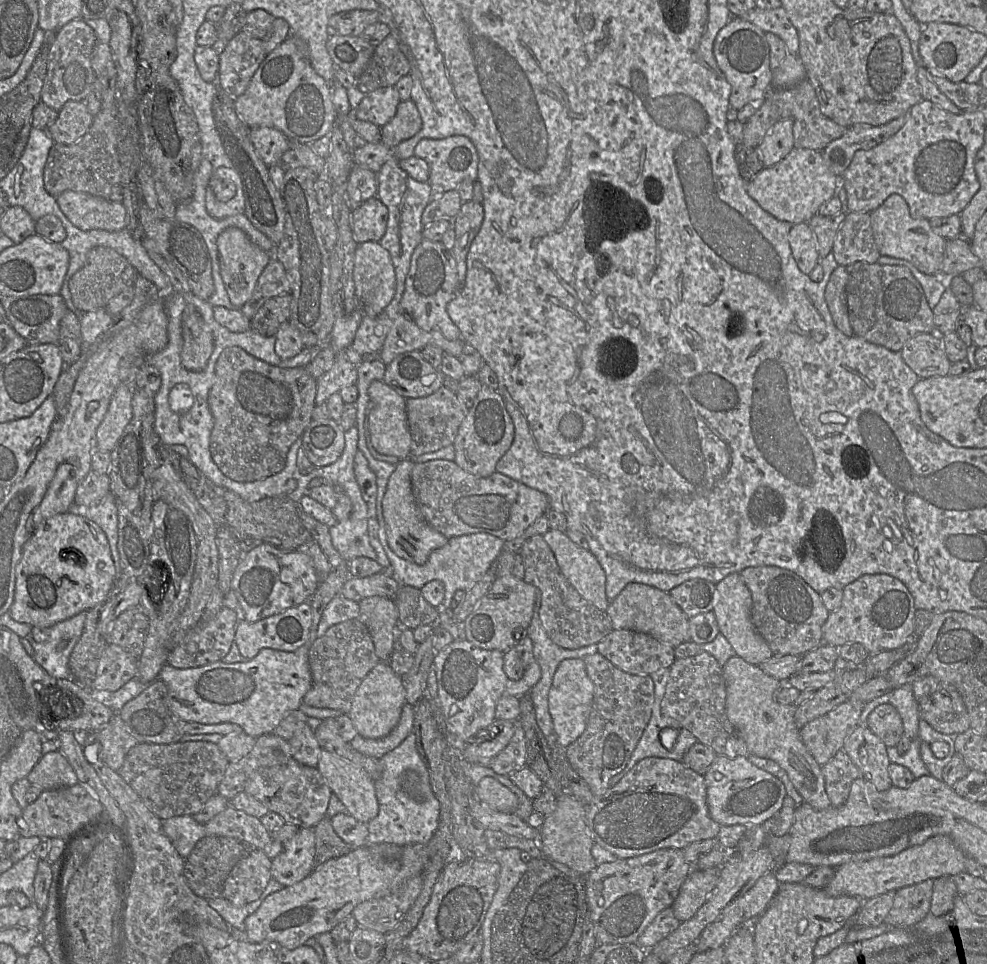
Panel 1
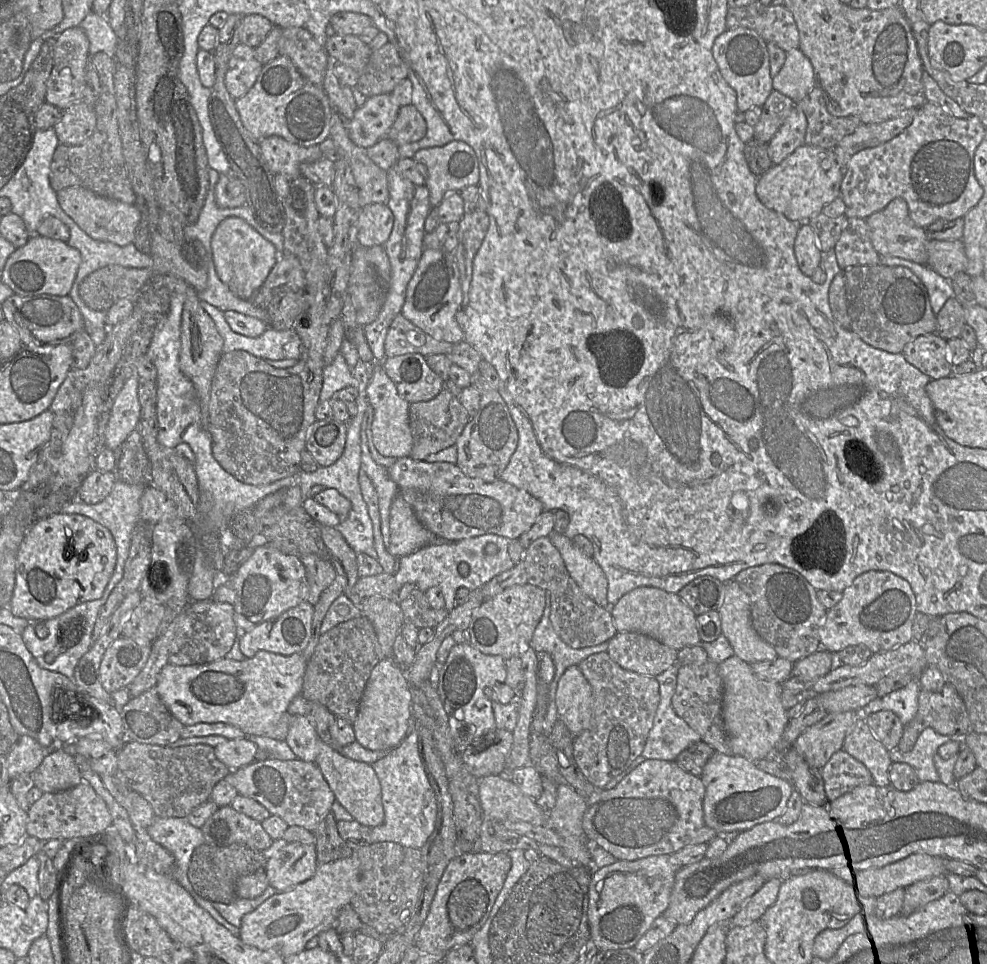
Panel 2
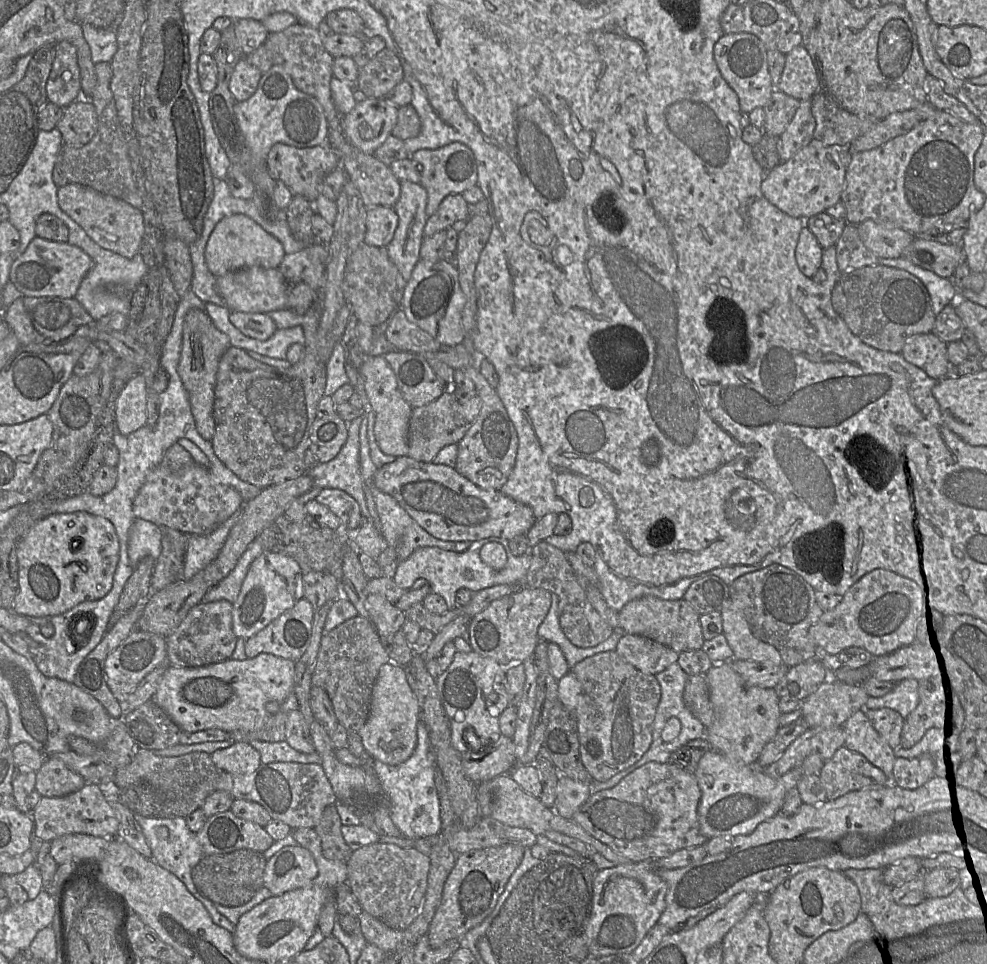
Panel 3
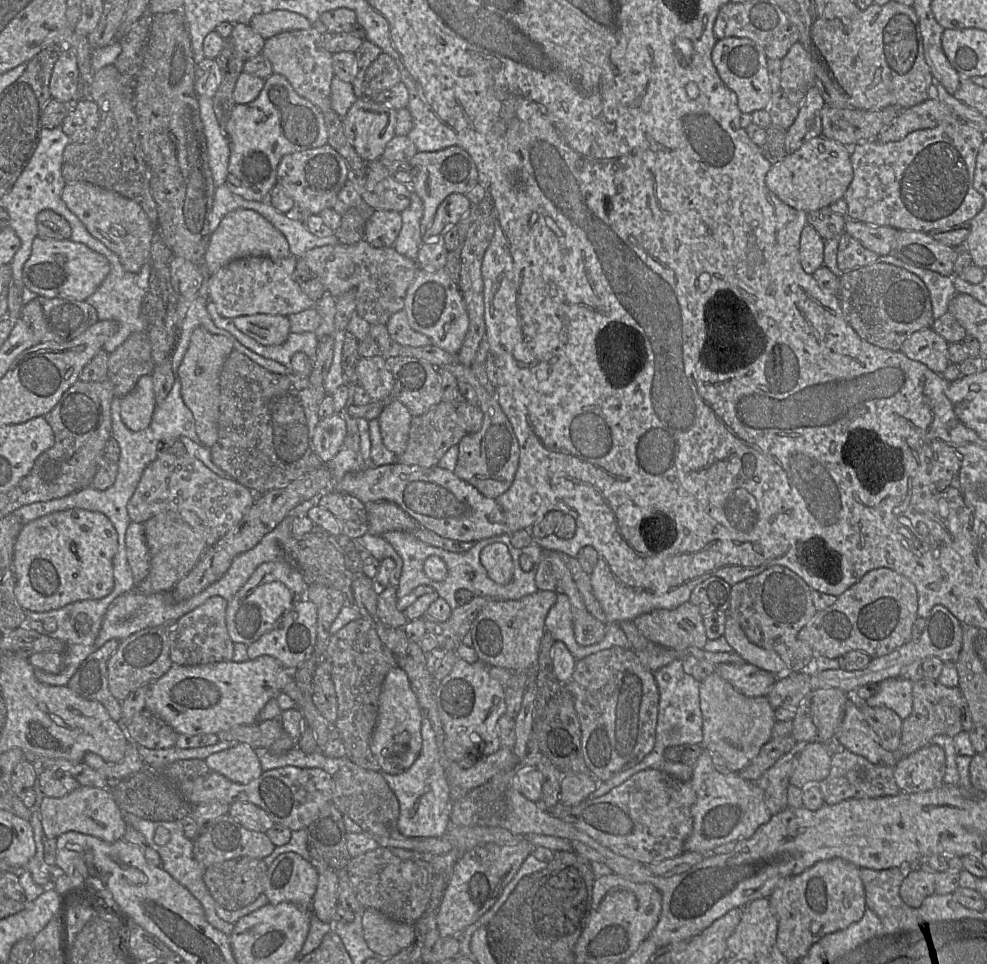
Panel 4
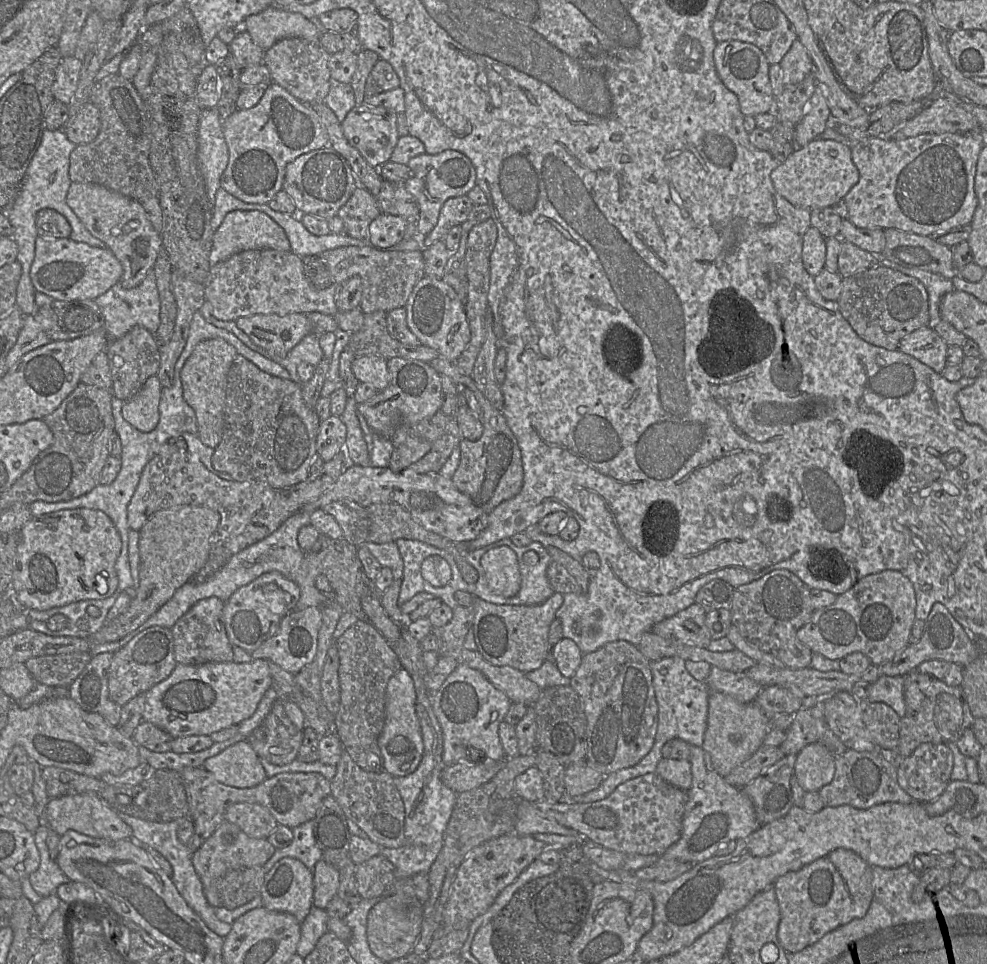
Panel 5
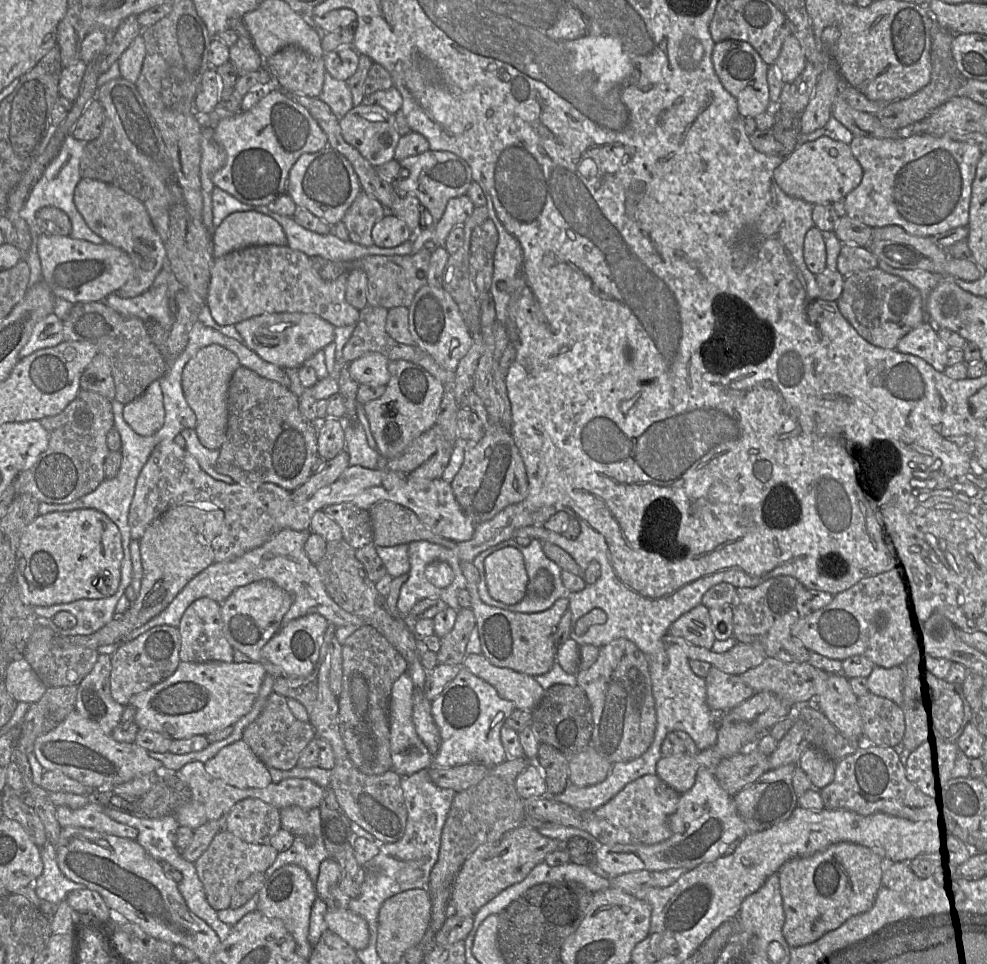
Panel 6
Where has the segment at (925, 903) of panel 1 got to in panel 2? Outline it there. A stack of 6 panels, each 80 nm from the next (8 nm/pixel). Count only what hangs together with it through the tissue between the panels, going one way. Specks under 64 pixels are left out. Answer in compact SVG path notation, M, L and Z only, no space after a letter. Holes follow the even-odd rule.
M938 875L917 881L905 888L901 915L909 915L923 905L942 897L949 891L946 875Z

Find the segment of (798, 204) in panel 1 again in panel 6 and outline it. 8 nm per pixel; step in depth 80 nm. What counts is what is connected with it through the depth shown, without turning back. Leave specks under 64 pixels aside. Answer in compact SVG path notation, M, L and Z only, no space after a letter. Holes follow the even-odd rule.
M822 136L816 140L798 145L774 169L773 177L781 190L790 197L812 205L833 204L844 199L848 193L861 183L863 169L852 154L848 144Z

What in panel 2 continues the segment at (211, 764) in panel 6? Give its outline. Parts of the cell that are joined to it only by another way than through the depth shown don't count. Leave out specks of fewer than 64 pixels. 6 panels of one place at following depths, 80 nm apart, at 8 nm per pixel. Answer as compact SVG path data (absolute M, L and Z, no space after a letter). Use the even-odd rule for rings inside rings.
M247 737L228 739L214 747L216 757L230 770L237 770L255 761L257 745Z

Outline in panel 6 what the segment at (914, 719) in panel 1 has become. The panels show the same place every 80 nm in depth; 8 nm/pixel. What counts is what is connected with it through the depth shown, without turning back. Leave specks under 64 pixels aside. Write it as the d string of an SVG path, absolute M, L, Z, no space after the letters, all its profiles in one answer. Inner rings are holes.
M874 666L866 679L869 693L886 698L902 709L902 673L899 666Z

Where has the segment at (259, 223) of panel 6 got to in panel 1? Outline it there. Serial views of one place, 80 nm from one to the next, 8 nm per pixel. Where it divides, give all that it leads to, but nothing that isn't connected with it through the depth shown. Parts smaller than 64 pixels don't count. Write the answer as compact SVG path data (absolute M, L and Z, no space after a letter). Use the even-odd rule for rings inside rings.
M229 227L219 234L217 248L220 273L230 302L238 309L241 309L252 296L263 269L271 258L275 257L253 243L241 229L236 227Z

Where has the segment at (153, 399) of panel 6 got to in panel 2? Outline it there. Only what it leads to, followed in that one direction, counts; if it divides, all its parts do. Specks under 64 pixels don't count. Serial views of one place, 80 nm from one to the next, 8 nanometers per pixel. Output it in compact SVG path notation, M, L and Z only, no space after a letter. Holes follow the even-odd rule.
M132 375L118 394L105 430L105 447L116 451L134 431L141 418L138 398L139 377Z

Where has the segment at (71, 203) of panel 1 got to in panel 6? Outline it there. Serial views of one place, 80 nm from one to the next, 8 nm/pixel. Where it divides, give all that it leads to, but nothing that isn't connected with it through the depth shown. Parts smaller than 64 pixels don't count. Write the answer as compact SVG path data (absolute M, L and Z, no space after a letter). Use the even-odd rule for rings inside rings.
M82 178L74 190L74 203L85 220L88 227L103 240L117 248L125 251L131 258L134 265L132 277L115 293L122 298L133 298L147 291L159 274L167 265L167 254L163 241L155 230L149 213L144 204L126 193L117 186L90 178Z

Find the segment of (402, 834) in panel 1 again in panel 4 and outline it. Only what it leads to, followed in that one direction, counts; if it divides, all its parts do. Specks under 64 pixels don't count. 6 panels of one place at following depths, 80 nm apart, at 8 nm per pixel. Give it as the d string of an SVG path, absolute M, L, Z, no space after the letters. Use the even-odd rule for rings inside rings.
M423 712L421 736L422 748L420 754L409 769L401 774L389 774L384 771L380 771L380 773L399 801L399 831L407 837L439 837L450 826L453 802L450 797L445 769L440 762L435 733L429 718Z

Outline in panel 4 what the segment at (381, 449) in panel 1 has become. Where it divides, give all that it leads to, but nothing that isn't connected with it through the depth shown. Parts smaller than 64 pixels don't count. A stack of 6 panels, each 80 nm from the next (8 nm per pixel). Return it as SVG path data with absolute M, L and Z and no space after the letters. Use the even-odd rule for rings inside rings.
M361 357L357 363L357 374L359 385L367 391L372 401L383 401L390 396L394 387L394 377L384 357ZM399 401L388 403L378 417L383 444L396 455L406 450L412 415Z

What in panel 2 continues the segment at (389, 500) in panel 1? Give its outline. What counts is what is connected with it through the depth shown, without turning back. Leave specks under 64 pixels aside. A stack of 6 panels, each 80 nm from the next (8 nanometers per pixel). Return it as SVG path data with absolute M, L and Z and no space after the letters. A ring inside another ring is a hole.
M398 494L391 504L390 509L390 546L388 553L395 558L407 556L418 549L432 543L435 536L417 519L411 506Z

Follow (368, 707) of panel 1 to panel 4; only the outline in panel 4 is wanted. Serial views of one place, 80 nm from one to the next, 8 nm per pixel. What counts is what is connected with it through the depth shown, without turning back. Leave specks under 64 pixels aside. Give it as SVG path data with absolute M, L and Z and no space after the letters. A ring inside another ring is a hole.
M399 666L385 677L379 696L377 723L370 740L370 749L381 770L389 774L401 774L418 758L422 748L422 709L413 692L406 672Z

